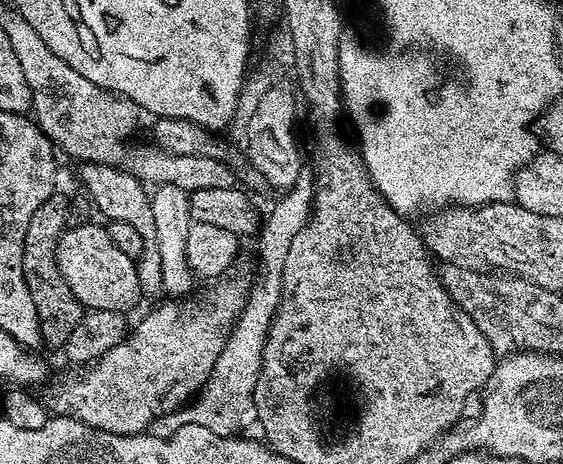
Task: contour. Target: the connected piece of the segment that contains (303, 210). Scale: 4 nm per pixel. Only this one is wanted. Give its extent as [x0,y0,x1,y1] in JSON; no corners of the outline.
[150,179,314,436]

